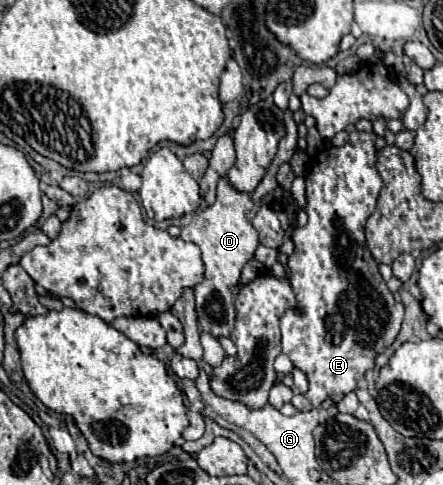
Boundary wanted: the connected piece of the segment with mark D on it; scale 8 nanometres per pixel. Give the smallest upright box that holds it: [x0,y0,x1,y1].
[180,177,258,337]

